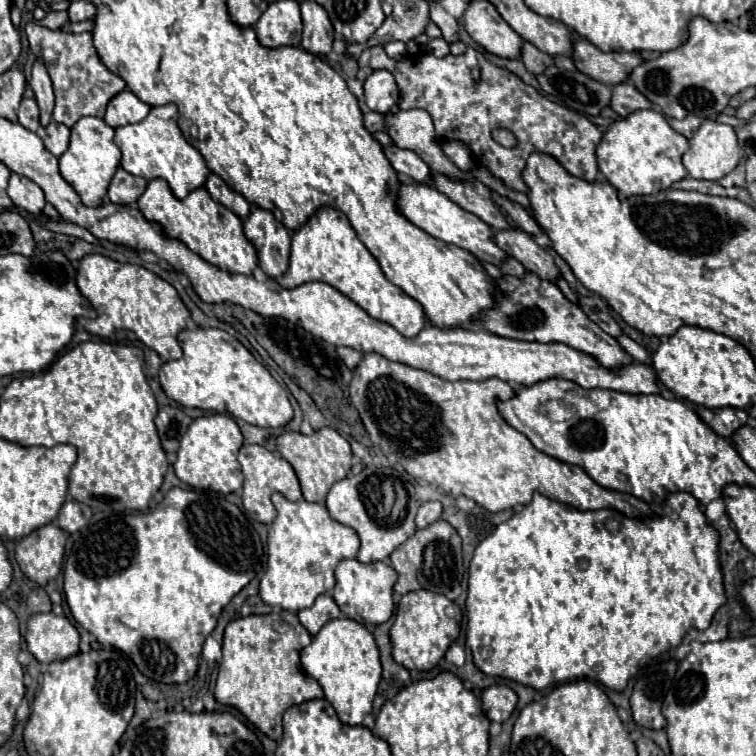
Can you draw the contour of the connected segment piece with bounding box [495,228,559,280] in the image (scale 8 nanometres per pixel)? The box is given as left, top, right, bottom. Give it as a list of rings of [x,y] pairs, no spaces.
[[[517,228],[495,230],[495,242],[503,252],[517,258],[525,266],[525,270],[531,270],[545,280],[555,280],[559,276],[553,256],[537,246],[527,232]]]

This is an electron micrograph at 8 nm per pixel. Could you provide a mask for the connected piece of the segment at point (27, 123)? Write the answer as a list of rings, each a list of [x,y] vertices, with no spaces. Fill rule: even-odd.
[[[33,98],[21,100],[17,116],[19,116],[19,124],[25,126],[27,130],[35,132],[39,128],[39,108],[37,108],[37,102]]]

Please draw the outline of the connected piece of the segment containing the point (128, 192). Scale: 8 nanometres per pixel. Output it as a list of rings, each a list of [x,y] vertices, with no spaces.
[[[117,168],[113,180],[111,180],[111,186],[109,186],[109,192],[107,192],[107,198],[115,204],[133,204],[139,200],[139,196],[145,192],[145,186],[147,186],[147,180],[145,178],[137,178],[129,172],[125,172],[123,168]]]

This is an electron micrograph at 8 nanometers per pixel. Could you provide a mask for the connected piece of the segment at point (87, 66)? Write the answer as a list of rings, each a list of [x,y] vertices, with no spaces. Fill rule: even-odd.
[[[29,22],[25,26],[25,32],[33,54],[47,66],[49,76],[53,80],[53,90],[55,90],[53,120],[71,128],[83,116],[103,118],[107,102],[115,94],[125,90],[125,82],[103,66],[93,48],[91,34],[89,32],[65,34],[61,30],[49,30],[45,26],[39,26],[37,22]]]

